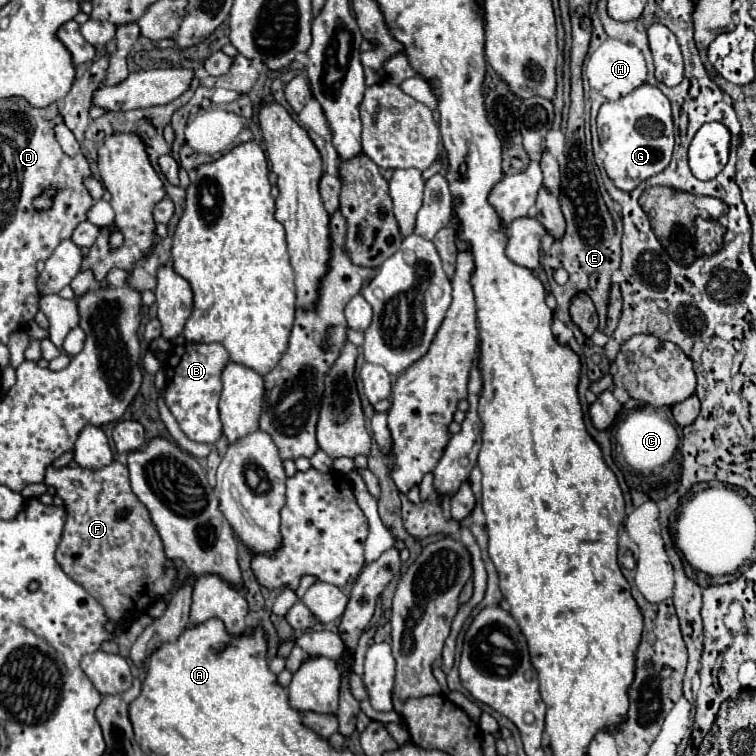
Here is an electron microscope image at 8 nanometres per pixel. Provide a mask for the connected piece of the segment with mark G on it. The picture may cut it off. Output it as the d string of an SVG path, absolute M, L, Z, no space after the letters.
M642 85L618 101L606 101L598 111L600 145L606 151L604 169L614 185L632 191L642 181L668 167L674 149L674 125L668 97L654 85Z

